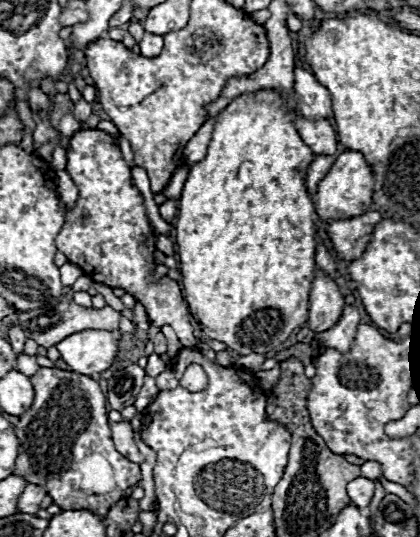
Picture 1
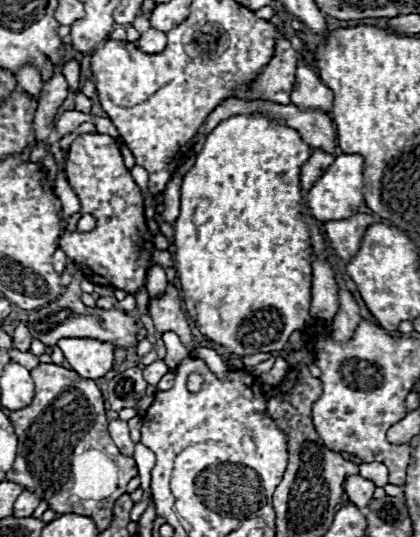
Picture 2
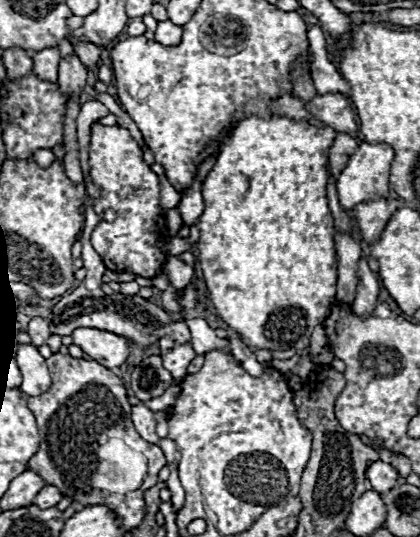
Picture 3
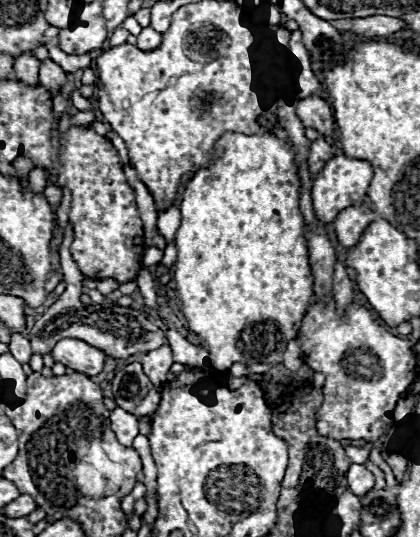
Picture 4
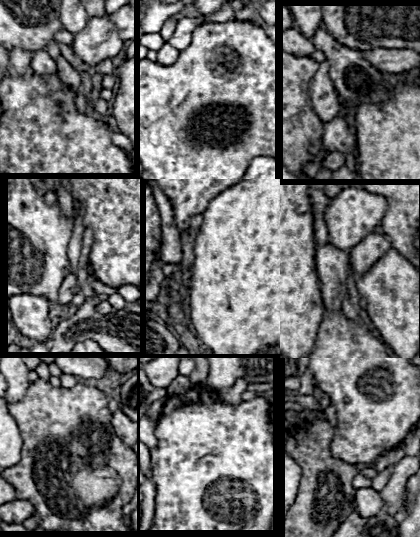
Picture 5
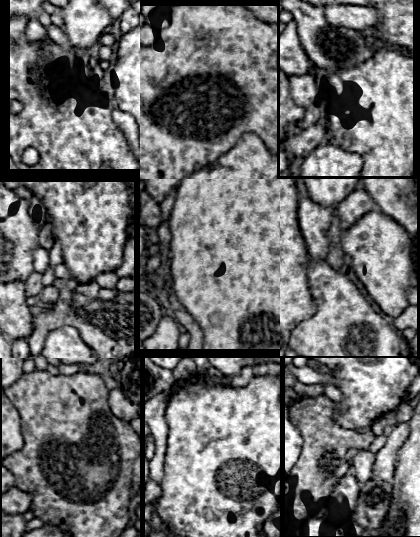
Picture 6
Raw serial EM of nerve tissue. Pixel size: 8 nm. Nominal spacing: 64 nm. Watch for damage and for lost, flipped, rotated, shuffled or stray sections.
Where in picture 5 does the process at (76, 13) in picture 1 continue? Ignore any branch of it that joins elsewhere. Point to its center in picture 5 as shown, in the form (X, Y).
(72, 13)

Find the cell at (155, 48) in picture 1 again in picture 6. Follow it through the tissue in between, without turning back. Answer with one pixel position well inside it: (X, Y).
(147, 36)

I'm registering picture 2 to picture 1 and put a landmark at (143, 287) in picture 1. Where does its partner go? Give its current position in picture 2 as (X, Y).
(143, 291)

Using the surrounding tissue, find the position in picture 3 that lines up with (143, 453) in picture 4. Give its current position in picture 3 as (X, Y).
(166, 445)

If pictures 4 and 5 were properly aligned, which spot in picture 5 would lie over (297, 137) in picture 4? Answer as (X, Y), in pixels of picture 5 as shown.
(319, 166)

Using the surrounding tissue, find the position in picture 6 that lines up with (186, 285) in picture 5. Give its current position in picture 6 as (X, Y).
(168, 254)

